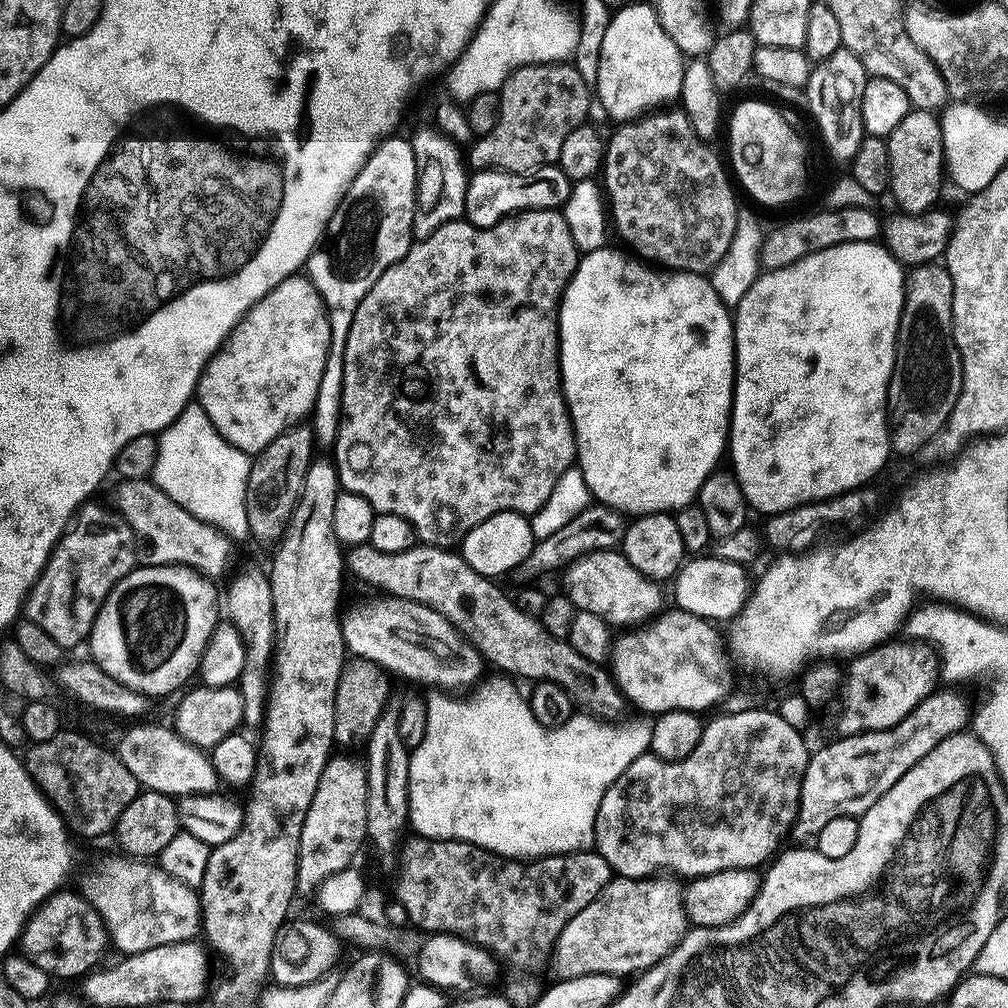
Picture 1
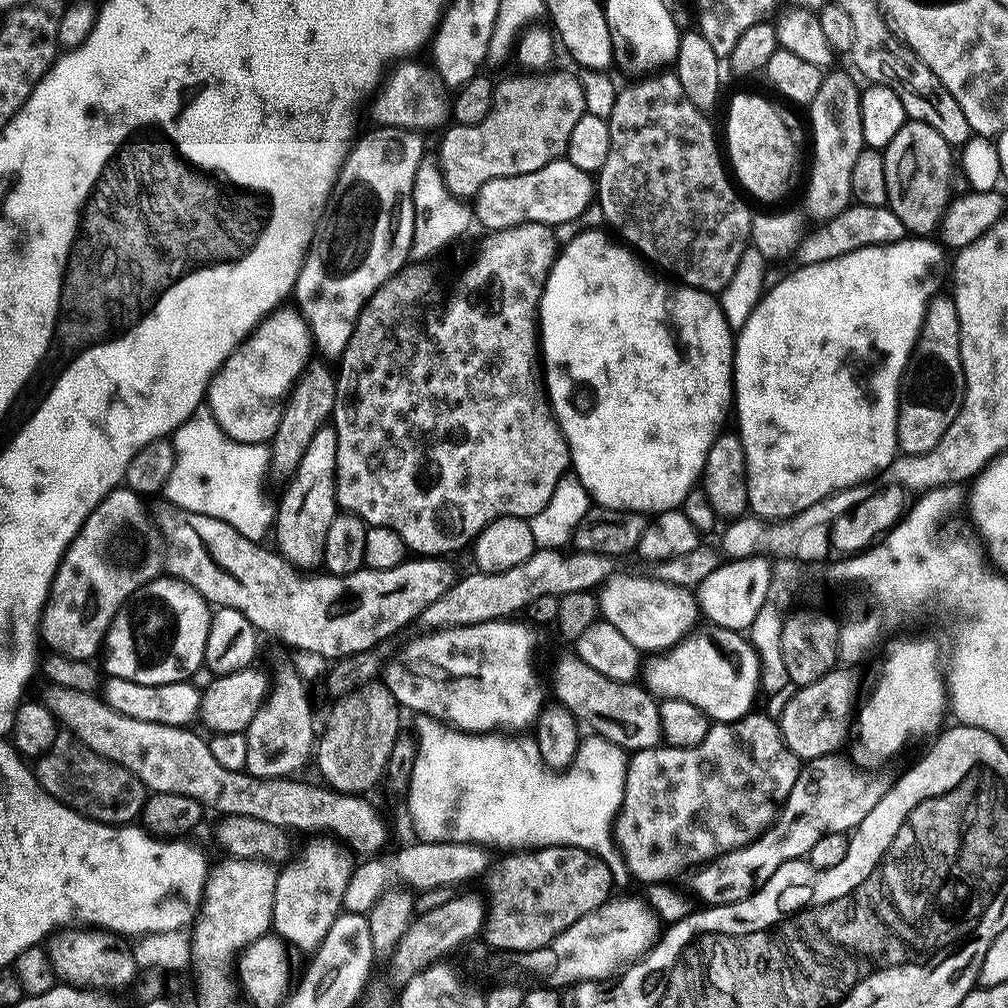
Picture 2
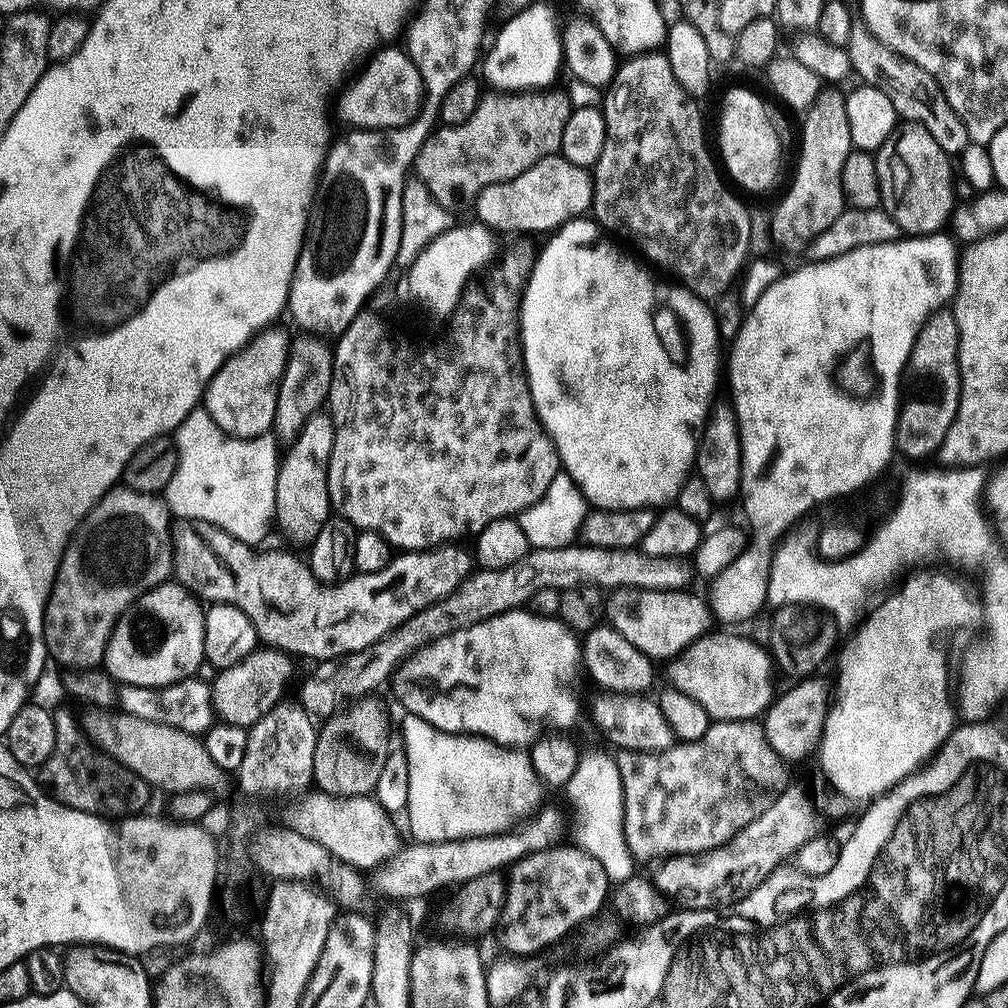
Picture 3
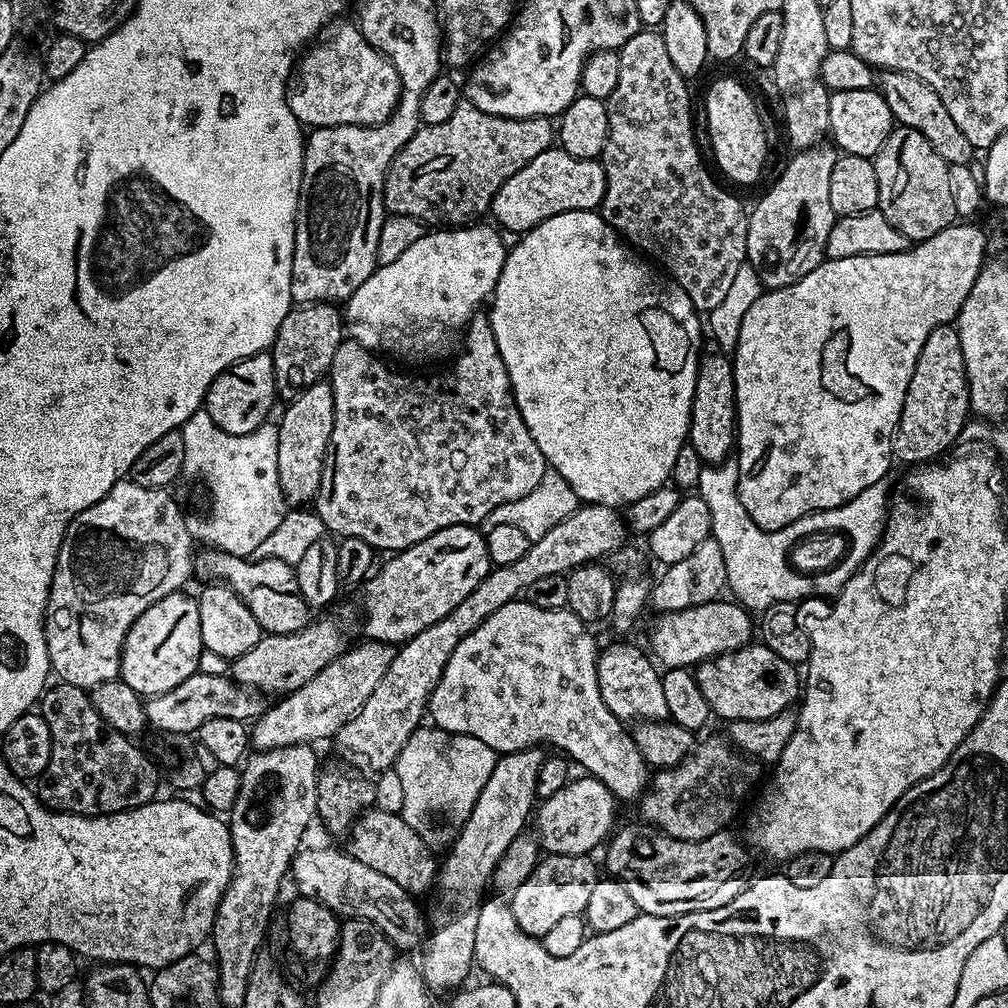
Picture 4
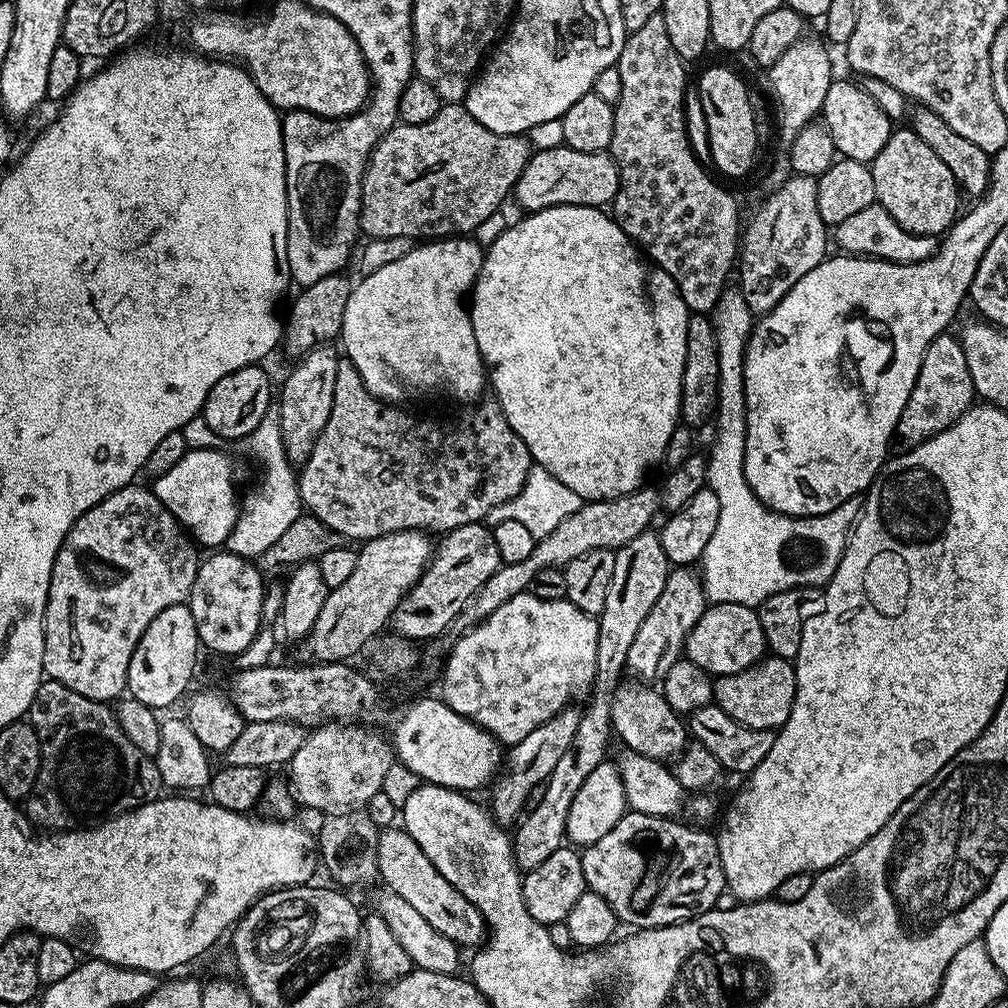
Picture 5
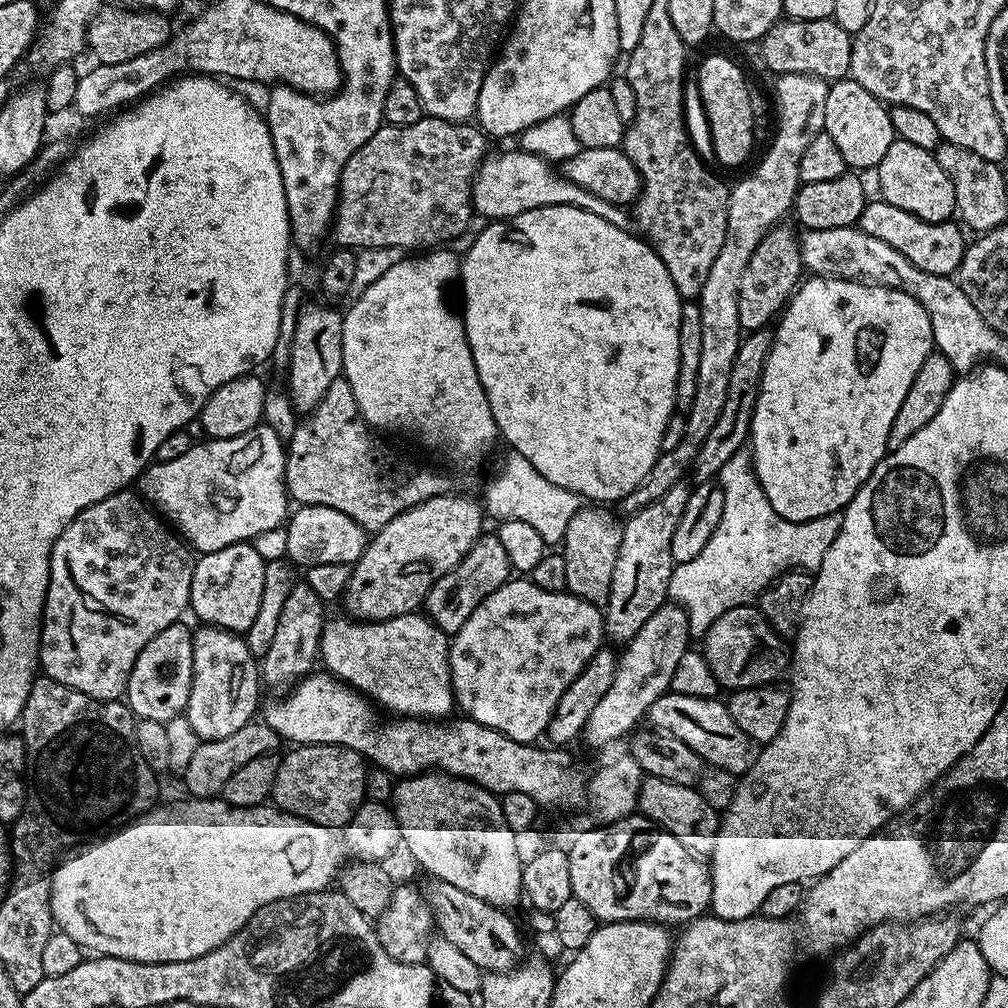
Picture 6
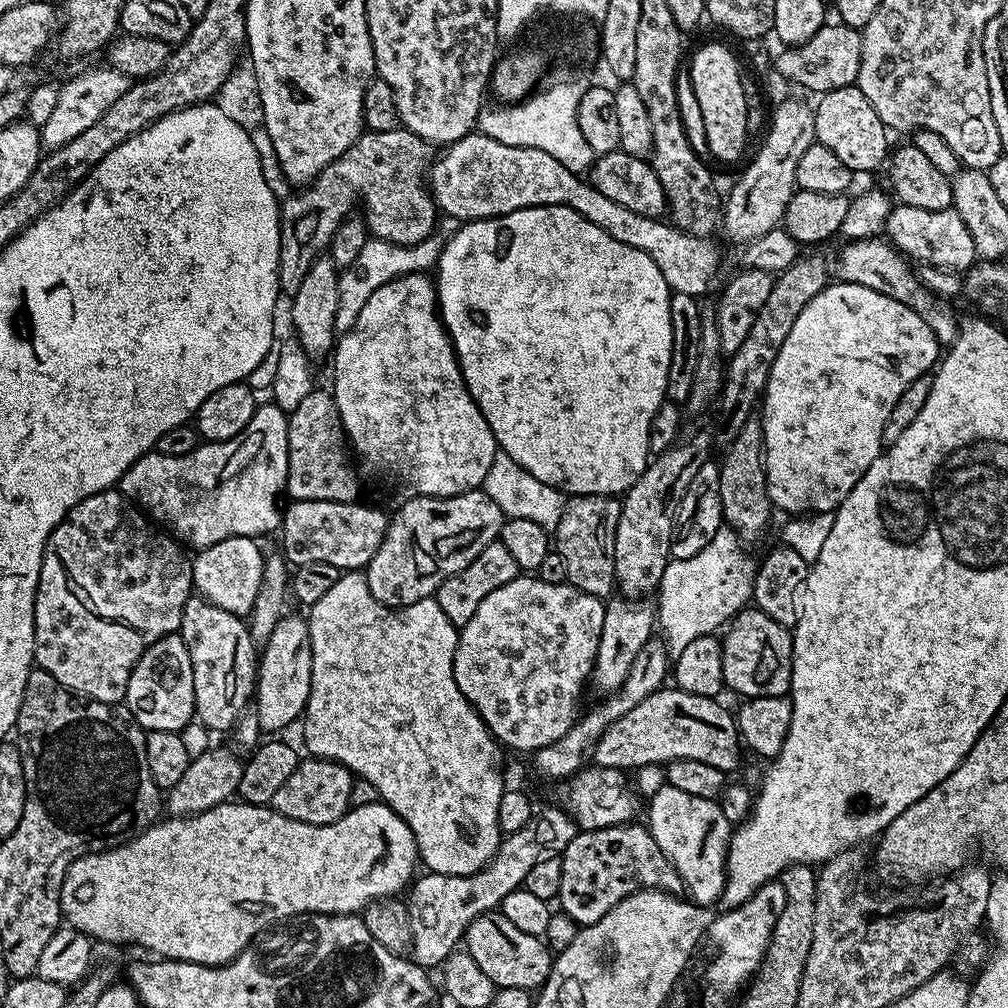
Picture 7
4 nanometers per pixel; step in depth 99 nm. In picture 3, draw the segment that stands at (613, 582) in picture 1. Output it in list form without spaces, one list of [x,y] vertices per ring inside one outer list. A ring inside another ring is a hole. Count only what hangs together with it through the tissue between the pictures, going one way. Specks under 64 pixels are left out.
[[[641,588],[615,589],[606,600],[607,623],[616,628],[618,634],[622,634],[622,638],[626,638],[626,642],[630,642],[630,646],[642,650],[642,654],[646,654],[649,660],[653,662],[659,662],[659,660],[664,660],[663,662],[671,661],[679,656],[685,648],[689,648],[699,636],[705,635],[714,624],[714,617],[707,599],[703,595],[695,596],[694,593],[688,591],[655,592],[654,590],[642,590]]]

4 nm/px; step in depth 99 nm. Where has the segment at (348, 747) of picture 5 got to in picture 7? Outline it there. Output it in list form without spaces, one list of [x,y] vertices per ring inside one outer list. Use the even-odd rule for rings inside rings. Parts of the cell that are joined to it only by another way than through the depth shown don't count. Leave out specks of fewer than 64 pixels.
[[[301,759],[294,774],[290,774],[290,778],[286,778],[286,783],[278,789],[278,794],[274,794],[270,807],[286,818],[307,824],[338,822],[338,818],[352,808],[353,779],[353,772],[336,760]]]

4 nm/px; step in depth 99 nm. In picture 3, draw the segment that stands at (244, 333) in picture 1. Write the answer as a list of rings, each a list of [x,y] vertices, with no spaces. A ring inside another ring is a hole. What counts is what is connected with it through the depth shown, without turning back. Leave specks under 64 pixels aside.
[[[277,326],[256,333],[239,352],[233,352],[213,375],[204,390],[203,407],[222,431],[237,440],[265,435],[272,428],[276,409],[276,385],[280,383],[288,360],[290,336]]]

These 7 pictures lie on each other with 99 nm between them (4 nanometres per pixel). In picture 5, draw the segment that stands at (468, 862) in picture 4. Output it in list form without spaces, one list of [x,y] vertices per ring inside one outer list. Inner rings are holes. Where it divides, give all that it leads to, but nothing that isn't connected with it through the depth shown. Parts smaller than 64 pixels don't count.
[[[576,706],[566,707],[558,714],[554,714],[554,718],[542,722],[542,726],[530,730],[530,734],[526,734],[526,738],[522,738],[522,742],[511,745],[507,749],[506,767],[490,788],[490,793],[492,792],[490,811],[497,824],[512,826],[525,815],[527,796],[530,794],[531,788],[536,783],[547,781],[554,766],[558,766],[558,762],[565,756],[566,750],[570,750],[581,715],[579,707],[577,709]]]

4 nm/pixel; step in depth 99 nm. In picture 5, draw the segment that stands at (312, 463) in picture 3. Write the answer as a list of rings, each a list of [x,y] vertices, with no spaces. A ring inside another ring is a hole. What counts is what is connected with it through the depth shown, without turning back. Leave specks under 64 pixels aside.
[[[321,346],[312,349],[300,364],[284,380],[284,389],[279,389],[278,415],[284,453],[292,466],[302,466],[310,458],[316,440],[326,426],[326,418],[330,418],[330,410],[334,402],[334,378],[338,374],[337,357],[332,357],[331,347]]]

